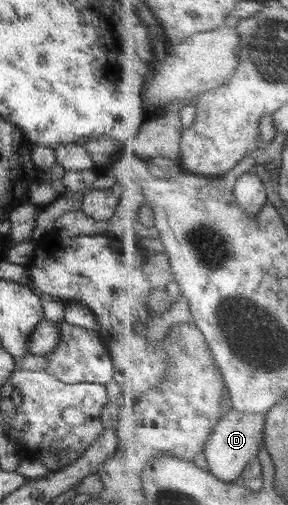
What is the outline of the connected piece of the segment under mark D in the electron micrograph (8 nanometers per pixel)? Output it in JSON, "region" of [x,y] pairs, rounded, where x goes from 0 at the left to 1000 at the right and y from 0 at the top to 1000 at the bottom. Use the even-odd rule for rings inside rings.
{"region":[[[809,806],[750,842],[750,855],[722,873],[715,889],[726,929],[753,945],[792,954],[819,954],[882,905],[906,897],[924,871],[931,818],[844,818]]]}

